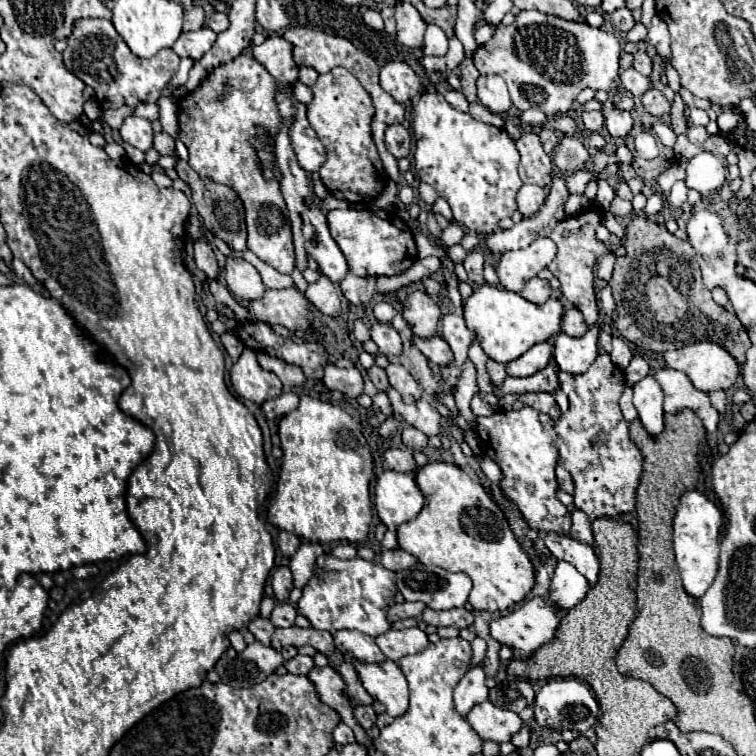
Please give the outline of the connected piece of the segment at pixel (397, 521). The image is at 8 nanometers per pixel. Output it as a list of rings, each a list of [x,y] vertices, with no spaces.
[[[384,471],[378,477],[374,489],[374,507],[384,525],[398,527],[402,523],[412,521],[420,513],[424,505],[424,497],[414,477],[416,471],[412,473]]]

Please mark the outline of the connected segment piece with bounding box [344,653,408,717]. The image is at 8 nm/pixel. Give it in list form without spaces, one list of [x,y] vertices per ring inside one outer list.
[[[344,653],[344,661],[352,663],[364,689],[386,707],[392,717],[404,715],[408,709],[408,683],[400,667],[386,659],[382,663],[362,663],[350,653]]]

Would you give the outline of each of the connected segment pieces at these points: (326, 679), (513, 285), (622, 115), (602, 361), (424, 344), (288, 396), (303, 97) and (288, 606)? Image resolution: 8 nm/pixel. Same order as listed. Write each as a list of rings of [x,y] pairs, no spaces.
[[[314,667],[308,673],[308,679],[314,683],[320,701],[326,703],[328,707],[332,707],[340,715],[342,723],[352,727],[352,731],[356,735],[356,741],[358,743],[368,743],[366,731],[356,723],[356,719],[352,715],[350,701],[346,699],[346,695],[342,695],[342,677],[336,673],[336,669],[332,669],[332,667]]]
[[[536,239],[526,249],[504,253],[496,265],[500,287],[506,291],[520,293],[522,287],[532,277],[536,277],[540,269],[548,267],[548,263],[554,257],[556,257],[556,247],[552,239]]]
[[[612,109],[606,115],[606,129],[612,137],[626,137],[632,129],[632,117],[628,111],[620,111],[620,109]]]
[[[600,353],[586,373],[574,377],[559,371],[558,379],[559,387],[570,399],[570,407],[556,421],[556,447],[564,461],[564,469],[576,483],[576,509],[584,511],[590,521],[596,517],[616,517],[634,511],[643,458],[628,435],[628,423],[622,419],[618,407],[618,399],[626,385],[622,369],[610,361],[608,353]]]
[[[438,335],[432,337],[432,339],[414,337],[414,345],[428,357],[428,361],[432,361],[438,367],[446,367],[454,361],[454,353],[452,353],[450,345]]]
[[[292,392],[282,394],[277,399],[270,399],[262,405],[262,411],[268,419],[278,419],[290,413],[299,403],[299,397]]]
[[[300,81],[294,83],[294,97],[302,103],[310,103],[312,101],[312,89]]]
[[[276,603],[270,619],[276,627],[294,627],[294,619],[296,619],[298,611],[296,605],[292,603]]]

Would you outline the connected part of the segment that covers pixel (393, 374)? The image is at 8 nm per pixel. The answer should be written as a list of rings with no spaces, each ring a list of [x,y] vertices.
[[[390,363],[386,367],[388,373],[388,381],[390,385],[402,395],[402,399],[406,403],[416,403],[422,397],[422,387],[420,383],[410,375],[410,371],[406,371],[400,363]]]

